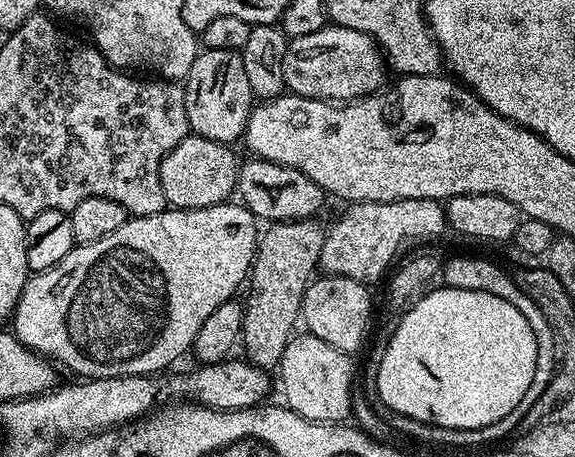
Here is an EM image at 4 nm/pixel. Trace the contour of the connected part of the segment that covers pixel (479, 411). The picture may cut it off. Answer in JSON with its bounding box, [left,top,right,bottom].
[377,284,537,430]

